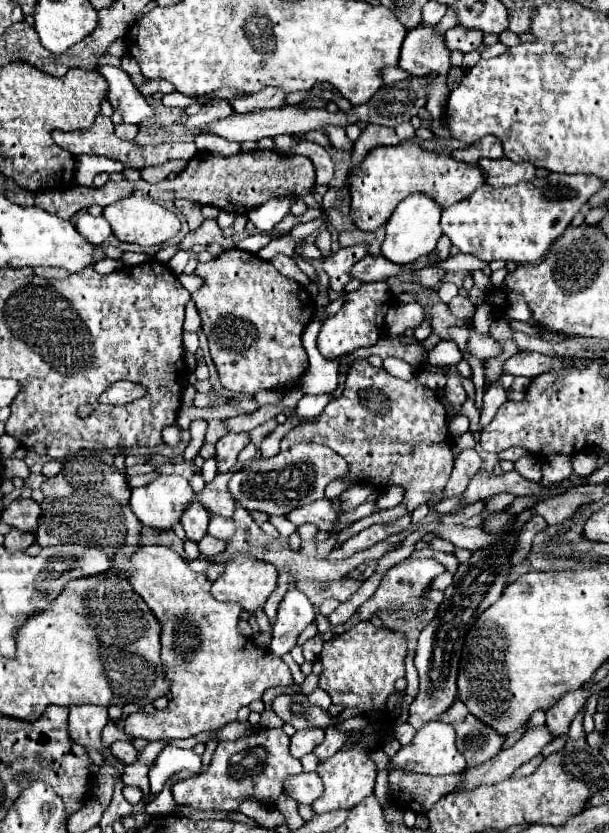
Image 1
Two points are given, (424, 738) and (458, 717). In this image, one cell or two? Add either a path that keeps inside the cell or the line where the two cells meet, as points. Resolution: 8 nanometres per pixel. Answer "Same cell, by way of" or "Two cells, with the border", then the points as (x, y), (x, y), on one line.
Two cells, with the border (440, 718), (441, 721), (453, 725), (454, 730), (456, 732), (458, 750), (460, 750), (460, 752), (463, 754), (463, 757), (465, 757), (466, 770)

